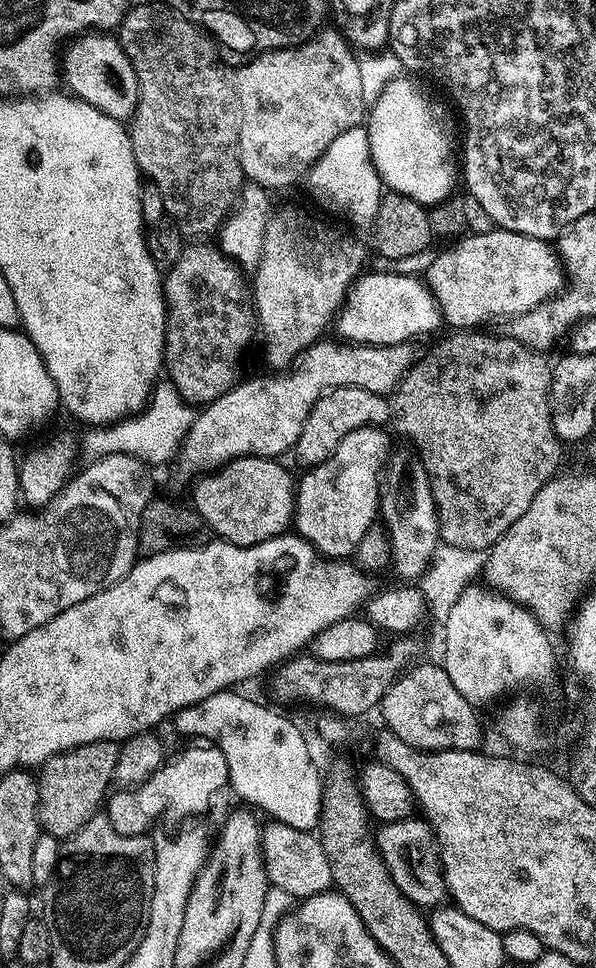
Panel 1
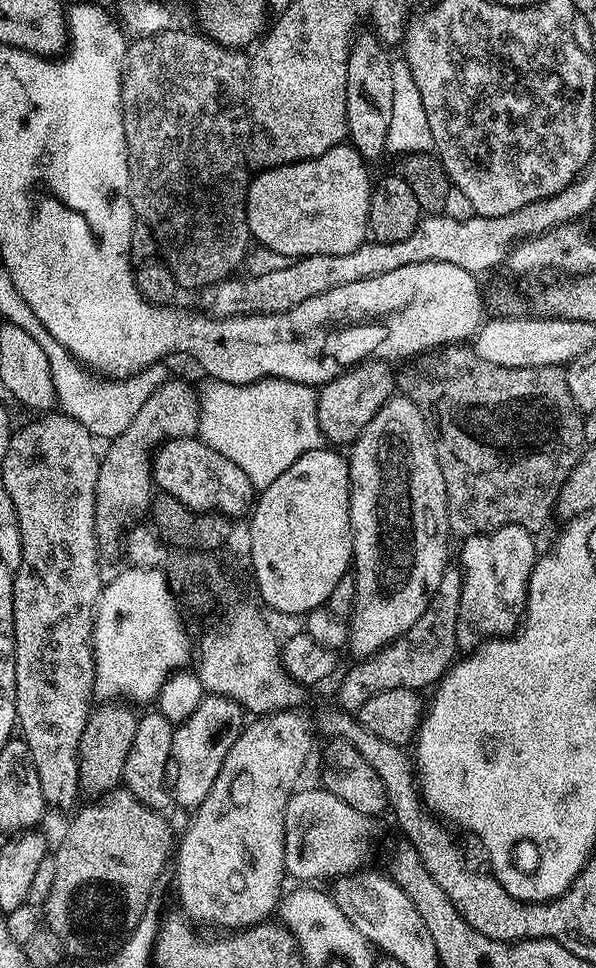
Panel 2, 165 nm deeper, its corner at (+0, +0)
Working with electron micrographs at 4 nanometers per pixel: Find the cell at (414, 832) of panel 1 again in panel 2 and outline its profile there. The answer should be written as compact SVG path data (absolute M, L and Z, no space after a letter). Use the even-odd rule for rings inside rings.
M323 786L293 792L284 807L284 871L296 882L320 882L323 876L339 878L359 869L368 852L373 817L346 806Z

